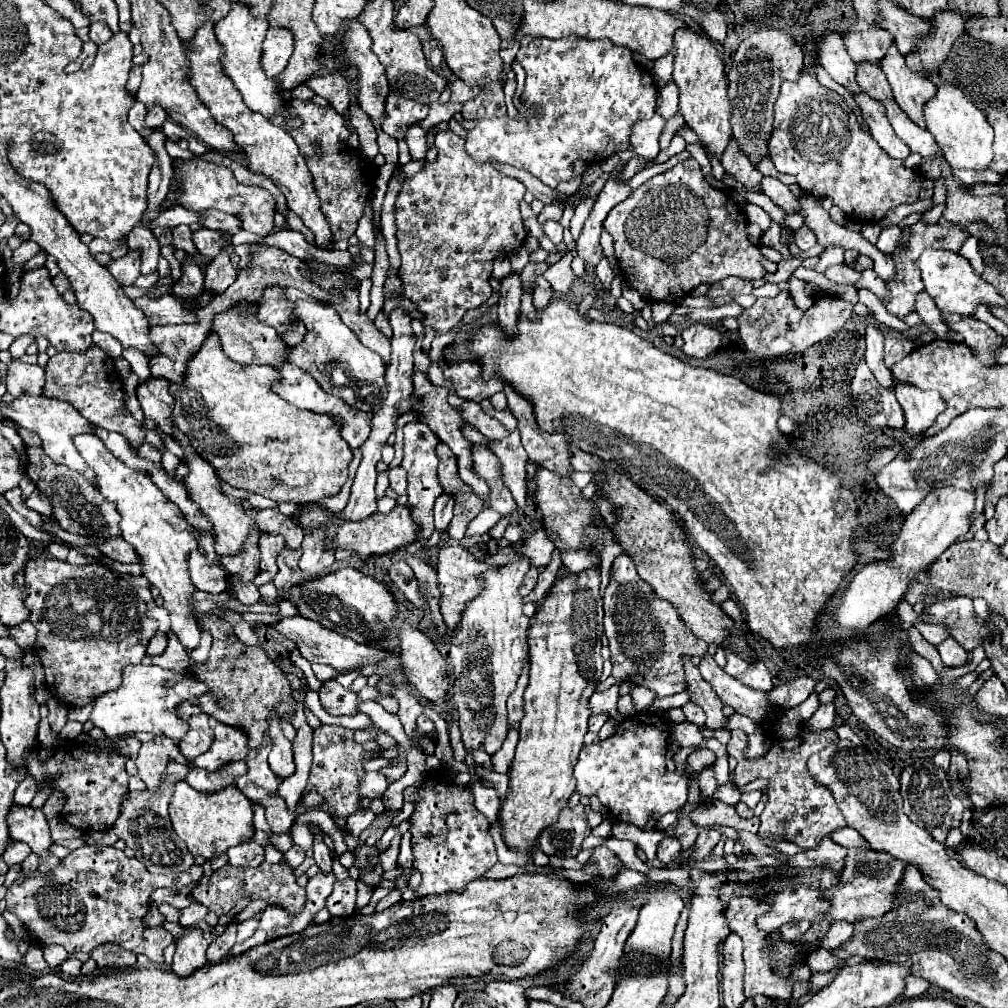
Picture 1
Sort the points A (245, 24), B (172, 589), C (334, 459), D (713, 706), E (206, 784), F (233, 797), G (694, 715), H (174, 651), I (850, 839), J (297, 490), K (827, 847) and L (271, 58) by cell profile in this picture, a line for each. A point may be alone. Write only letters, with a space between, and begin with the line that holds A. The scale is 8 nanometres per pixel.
A
B
C J
D
E
F
G
H
I
K
L

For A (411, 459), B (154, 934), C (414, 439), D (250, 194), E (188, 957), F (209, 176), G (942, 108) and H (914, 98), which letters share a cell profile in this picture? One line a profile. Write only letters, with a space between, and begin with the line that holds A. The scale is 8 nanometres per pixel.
A C
B
D F
E
G
H

